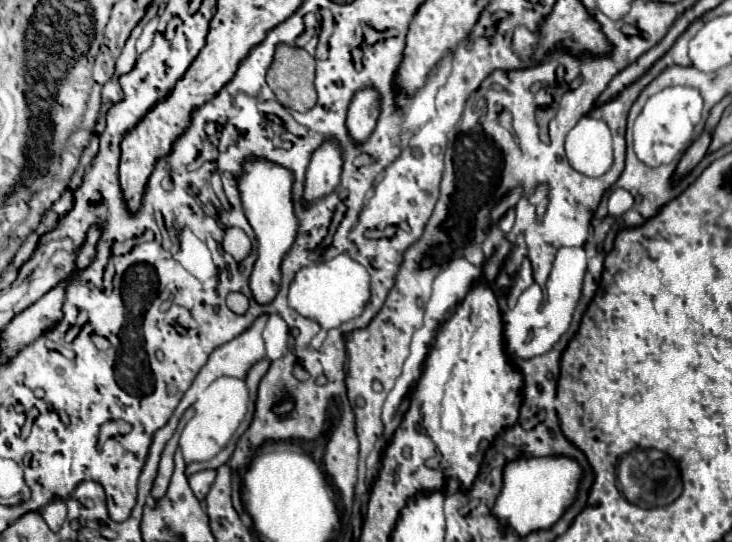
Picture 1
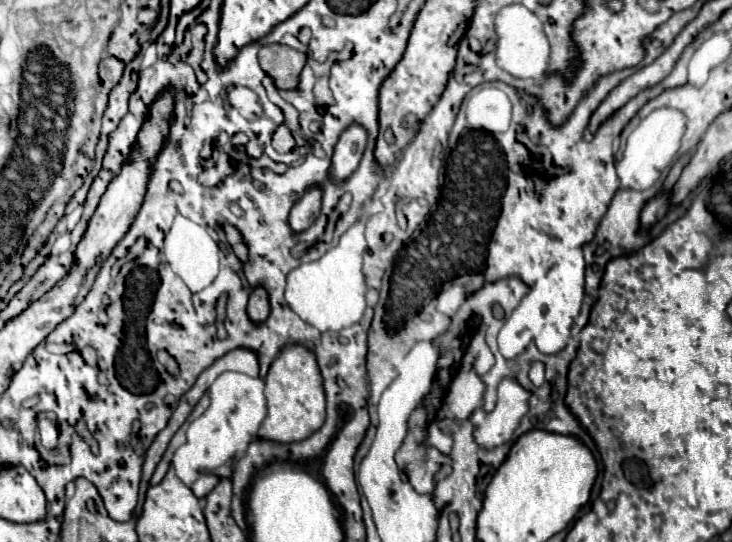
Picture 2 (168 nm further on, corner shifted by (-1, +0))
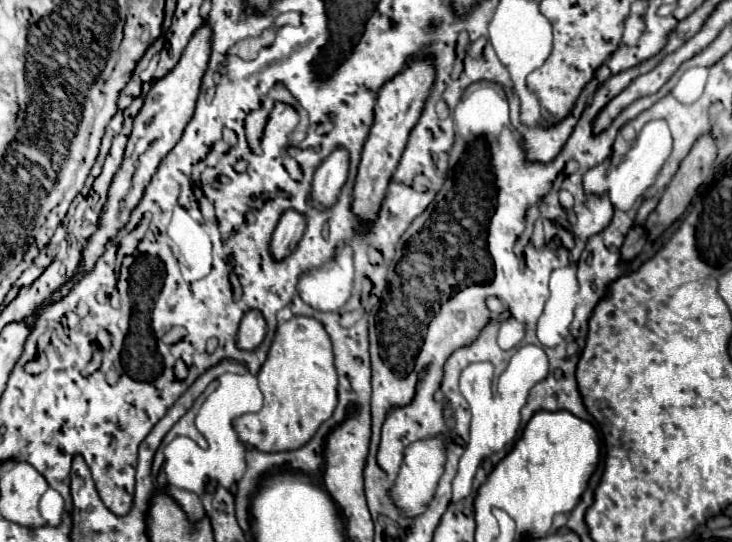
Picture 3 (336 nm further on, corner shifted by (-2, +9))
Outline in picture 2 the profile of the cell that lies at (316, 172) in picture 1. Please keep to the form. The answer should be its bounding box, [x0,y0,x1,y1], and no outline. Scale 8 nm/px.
[288,188,320,232]

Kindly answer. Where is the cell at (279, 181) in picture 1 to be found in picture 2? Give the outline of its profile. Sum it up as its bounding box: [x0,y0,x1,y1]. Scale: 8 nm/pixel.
[248,288,270,324]

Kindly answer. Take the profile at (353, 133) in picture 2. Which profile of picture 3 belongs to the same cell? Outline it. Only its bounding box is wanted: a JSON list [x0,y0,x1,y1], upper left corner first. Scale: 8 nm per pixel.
[311,147,349,207]

